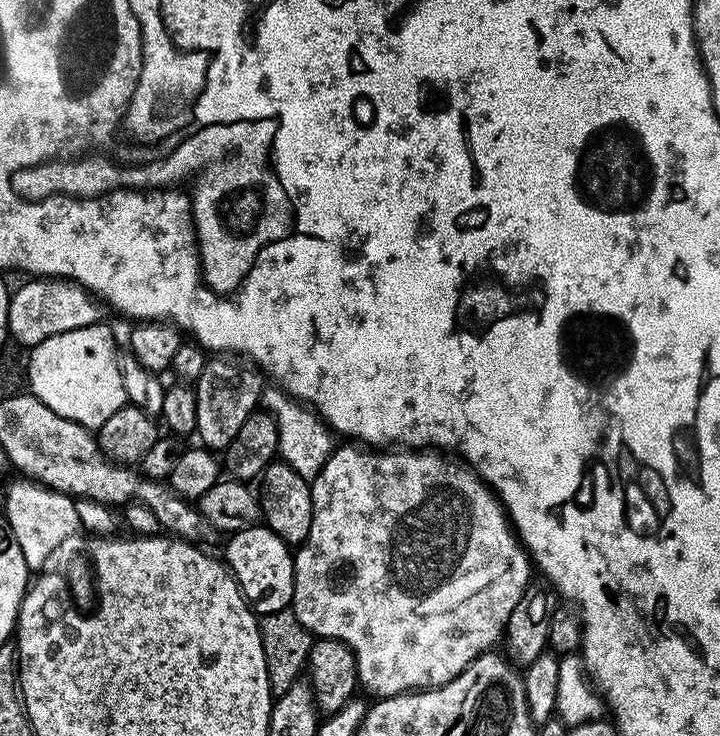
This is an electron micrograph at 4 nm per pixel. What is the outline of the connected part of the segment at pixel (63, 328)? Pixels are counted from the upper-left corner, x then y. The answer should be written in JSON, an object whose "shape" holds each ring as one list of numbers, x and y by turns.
{"shape":[[28,278,20,289,15,289,10,298,10,314,8,315,8,335,13,341,25,344,28,350,36,345,46,342,46,338,54,338,54,334,66,334,70,330,82,330,86,326,94,326,101,323,101,301,97,300,91,292,87,292,80,284,73,280,59,278]]}

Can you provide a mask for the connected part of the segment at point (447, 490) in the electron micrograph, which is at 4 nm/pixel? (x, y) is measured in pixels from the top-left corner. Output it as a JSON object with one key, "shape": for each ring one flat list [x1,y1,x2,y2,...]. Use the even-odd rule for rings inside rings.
{"shape":[[368,446,348,447,352,448,337,447,335,451,333,451,331,458,326,462,326,466,322,466,322,470,316,475,316,479,311,481,314,518,310,522,310,534,306,538,306,542,299,545,294,552,292,562,292,569,294,570,294,590,292,591,292,603,290,605,292,613,296,615,298,622,302,622,302,626,306,626,312,631,313,637,326,640,340,640,351,650,356,659,356,679,359,687,363,689,363,691,365,688,366,691,373,692,373,697,383,698,385,696,397,696,403,692,415,692,426,688,437,688,446,682,450,682,458,674,462,674,462,670,466,670,466,666,470,666,470,662,474,662,478,659,483,652,493,651,493,649,497,647,496,643,501,643,504,629,508,626,510,610,514,610,514,606,518,606,518,598,522,598,522,594,527,590,530,583,530,577,528,577,530,557,528,553,524,551,524,546,520,543,509,521,508,513,504,511,504,505,501,504,496,493,488,487,486,481,476,473,472,465,465,464,463,460,453,458,451,455,441,454,436,450,373,450]]}

